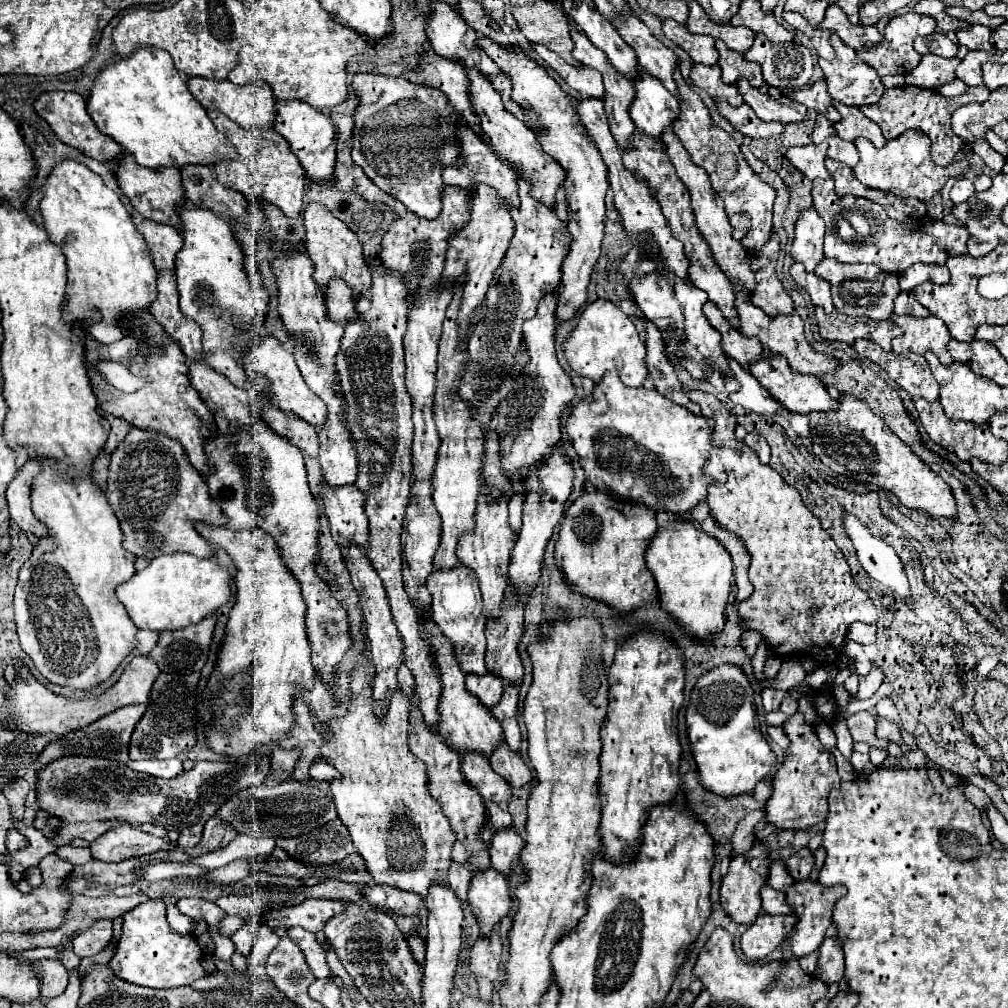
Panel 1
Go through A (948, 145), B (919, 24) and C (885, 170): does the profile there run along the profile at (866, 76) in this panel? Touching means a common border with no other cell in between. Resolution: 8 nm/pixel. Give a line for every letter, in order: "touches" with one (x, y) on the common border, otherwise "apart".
A: touches (875, 102)
B: touches (868, 64)
C: apart

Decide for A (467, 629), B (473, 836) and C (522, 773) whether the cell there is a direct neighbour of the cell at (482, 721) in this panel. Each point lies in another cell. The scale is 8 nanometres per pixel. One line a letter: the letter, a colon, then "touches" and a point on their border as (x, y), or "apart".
A: touches (450, 644)
B: touches (447, 744)
C: touches (495, 748)

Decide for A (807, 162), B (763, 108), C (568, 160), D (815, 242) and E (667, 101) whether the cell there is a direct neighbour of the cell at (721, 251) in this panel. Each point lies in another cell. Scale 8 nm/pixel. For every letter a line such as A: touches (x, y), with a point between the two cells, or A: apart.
A: apart
B: apart
C: apart
D: apart
E: touches (663, 133)

